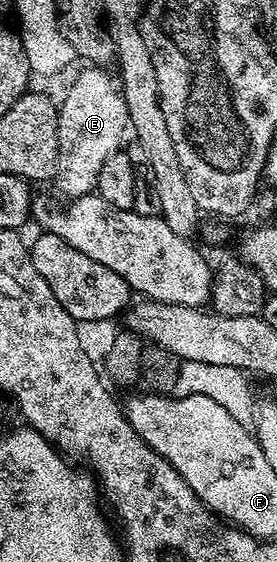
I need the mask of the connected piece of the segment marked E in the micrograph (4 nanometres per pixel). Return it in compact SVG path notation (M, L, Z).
M101 66L87 68L77 75L58 107L59 160L54 185L67 199L89 195L97 188L101 166L108 157L121 150L124 135L130 127L121 82Z

